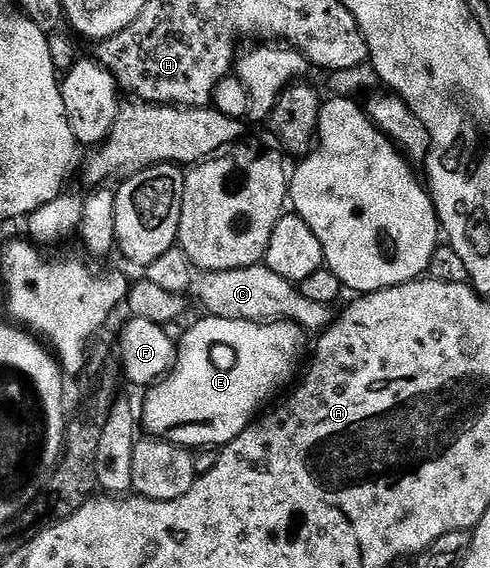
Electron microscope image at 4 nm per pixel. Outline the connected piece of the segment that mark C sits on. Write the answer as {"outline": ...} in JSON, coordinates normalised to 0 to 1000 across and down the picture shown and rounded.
{"outline":[[[537,463],[488,470],[480,477],[412,479],[398,502],[400,516],[404,533],[429,558],[490,565],[592,565],[639,590],[669,579],[684,556],[673,539],[622,525],[600,496],[561,484],[561,477]]]}

